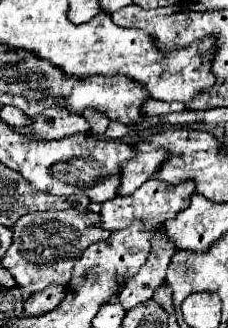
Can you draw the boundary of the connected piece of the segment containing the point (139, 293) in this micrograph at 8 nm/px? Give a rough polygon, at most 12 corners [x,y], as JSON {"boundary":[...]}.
{"boundary":[[153,234],[145,266],[117,296],[125,310],[153,296],[165,282],[175,246]]}

